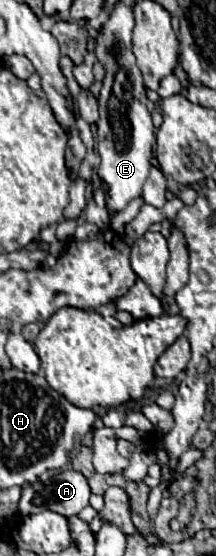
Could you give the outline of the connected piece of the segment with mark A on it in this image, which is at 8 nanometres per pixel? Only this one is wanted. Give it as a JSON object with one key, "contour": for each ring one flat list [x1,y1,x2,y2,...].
{"contour":[[50,471,42,475,36,483,24,487,20,499,20,513,40,513,56,511,64,517,78,515,90,499,90,487,82,473,68,471]]}

